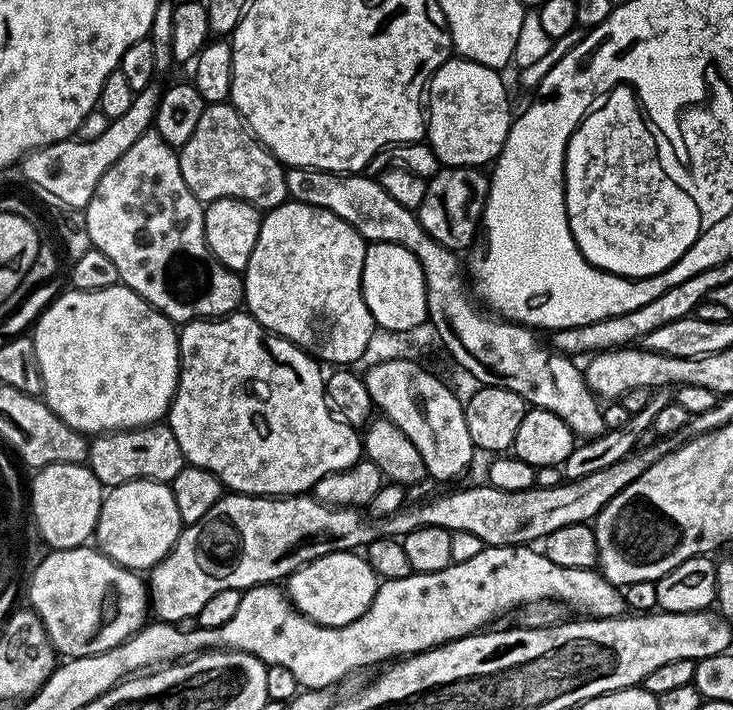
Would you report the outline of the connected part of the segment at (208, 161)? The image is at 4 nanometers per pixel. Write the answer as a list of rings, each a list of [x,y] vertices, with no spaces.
[[[231,103],[207,105],[194,134],[186,138],[178,155],[186,186],[190,186],[202,202],[234,198],[267,210],[277,208],[289,199],[285,165],[253,136],[240,117],[240,111]]]

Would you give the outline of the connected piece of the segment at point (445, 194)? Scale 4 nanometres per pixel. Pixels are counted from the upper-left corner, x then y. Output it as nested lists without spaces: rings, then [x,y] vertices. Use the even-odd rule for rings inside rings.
[[[441,167],[440,171],[423,185],[424,197],[420,200],[420,208],[418,207],[418,215],[420,224],[430,234],[430,238],[434,238],[442,246],[446,246],[450,250],[461,250],[460,248],[468,248],[472,244],[472,239],[477,239],[478,233],[482,228],[484,219],[484,203],[488,197],[489,177],[483,176],[480,168],[449,168]]]

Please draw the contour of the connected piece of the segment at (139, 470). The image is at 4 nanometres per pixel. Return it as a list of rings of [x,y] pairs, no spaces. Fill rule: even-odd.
[[[161,422],[97,435],[88,445],[87,467],[92,469],[94,478],[109,489],[135,480],[156,480],[160,484],[171,485],[172,479],[186,467],[186,461],[182,446],[178,446],[178,438],[174,438],[174,430]]]

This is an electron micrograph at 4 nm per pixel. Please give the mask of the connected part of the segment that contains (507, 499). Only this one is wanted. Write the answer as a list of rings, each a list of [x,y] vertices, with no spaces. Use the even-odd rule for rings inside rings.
[[[660,438],[655,442],[657,444],[645,443],[637,447],[636,451],[626,458],[614,462],[614,466],[606,466],[606,470],[586,474],[586,478],[565,479],[564,483],[558,486],[549,488],[533,486],[517,492],[498,490],[491,486],[460,488],[457,492],[448,492],[445,496],[436,496],[433,500],[426,501],[421,508],[405,506],[400,511],[393,512],[383,523],[376,522],[376,525],[372,525],[373,521],[355,508],[331,508],[329,504],[319,504],[310,494],[275,498],[225,494],[214,506],[210,506],[206,518],[187,525],[181,531],[174,546],[166,554],[166,558],[162,558],[162,562],[158,562],[155,568],[151,569],[146,580],[151,615],[157,621],[173,626],[179,625],[181,623],[179,620],[191,621],[198,614],[198,610],[206,606],[206,601],[221,590],[234,590],[235,588],[247,590],[259,584],[276,584],[298,571],[303,564],[308,564],[331,552],[363,549],[371,540],[385,533],[393,538],[403,538],[419,528],[445,528],[450,533],[474,534],[482,538],[485,546],[493,548],[535,545],[545,540],[550,534],[554,534],[554,530],[562,530],[562,526],[595,521],[596,515],[608,505],[610,498],[614,498],[614,494],[622,494],[622,490],[626,490],[626,486],[630,486],[634,478],[642,478],[642,474],[646,474],[646,470],[650,470],[654,462],[658,462],[674,447],[673,441],[668,438]]]

